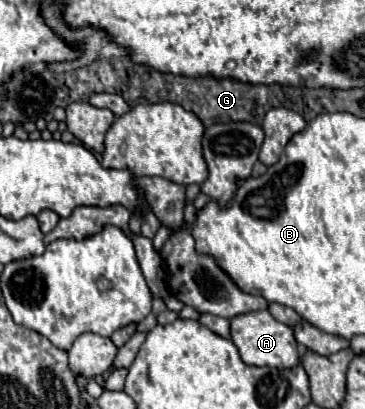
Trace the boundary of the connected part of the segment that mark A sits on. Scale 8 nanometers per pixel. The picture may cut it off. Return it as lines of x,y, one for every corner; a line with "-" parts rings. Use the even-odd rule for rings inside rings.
268,310
246,312
242,316
234,316
230,320
230,338
240,350
240,356
246,364
252,366
272,366
272,368
292,368
300,364
298,344
294,340
292,328
274,320

